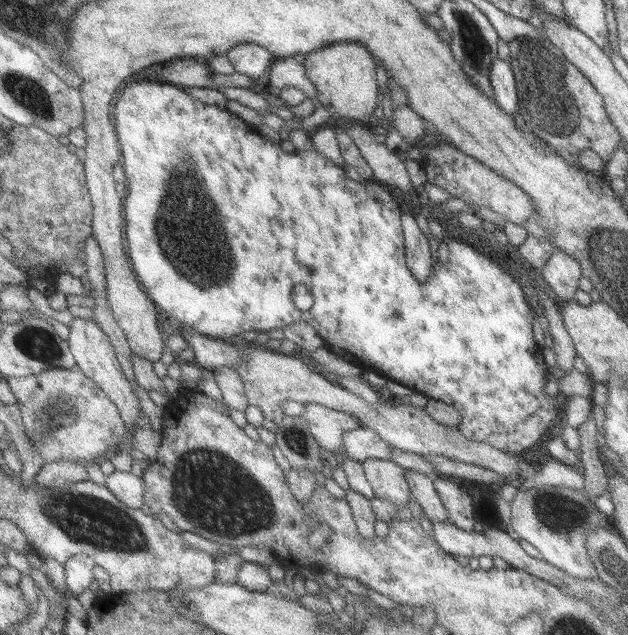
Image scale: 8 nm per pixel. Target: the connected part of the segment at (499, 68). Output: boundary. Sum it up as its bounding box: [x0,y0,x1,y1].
[488,58,518,116]

